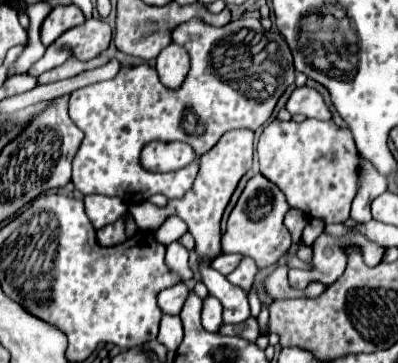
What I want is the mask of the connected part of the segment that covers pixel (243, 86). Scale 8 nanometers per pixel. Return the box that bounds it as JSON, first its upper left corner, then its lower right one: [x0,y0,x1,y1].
[69,17,295,205]

